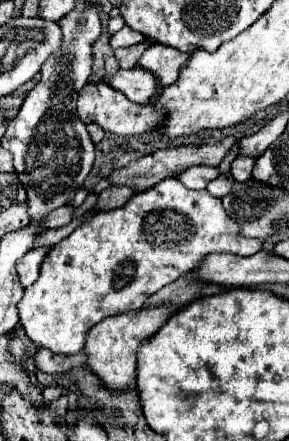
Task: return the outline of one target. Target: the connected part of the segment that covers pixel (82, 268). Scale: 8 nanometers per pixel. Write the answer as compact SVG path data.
M168 178L168 180L162 180L160 184L156 184L154 188L146 190L146 192L138 192L136 196L132 196L122 208L114 208L114 210L108 210L108 212L98 212L94 214L92 218L84 220L68 238L64 238L62 242L58 242L54 248L50 248L50 252L46 254L42 266L40 266L40 278L28 286L24 290L24 298L18 302L18 316L20 316L20 326L24 328L24 332L30 336L30 340L36 344L36 346L42 346L42 348L48 348L52 350L54 354L78 354L82 348L84 348L84 342L86 342L86 334L88 330L102 322L104 318L108 316L116 316L116 314L124 314L124 312L132 312L132 310L140 310L144 306L144 302L154 294L158 292L162 286L174 282L176 278L180 278L182 274L194 270L198 266L198 262L212 254L212 252L232 252L232 254L238 254L238 256L252 256L256 252L262 250L262 240L256 240L256 238L244 238L240 232L240 226L236 222L232 222L232 218L228 218L228 214L224 212L222 208L222 202L220 198L212 196L208 190L190 190L186 188L182 182L178 182L178 178Z

